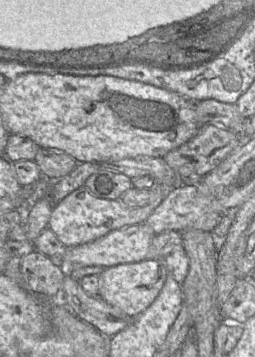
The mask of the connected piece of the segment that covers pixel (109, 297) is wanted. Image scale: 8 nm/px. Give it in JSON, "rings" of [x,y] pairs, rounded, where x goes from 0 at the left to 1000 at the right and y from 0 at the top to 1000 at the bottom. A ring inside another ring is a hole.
{"rings":[[[573,725],[412,751],[388,768],[388,832],[427,854],[478,868],[502,885],[533,888],[612,838],[655,770],[659,759],[647,742],[612,725]]]}

